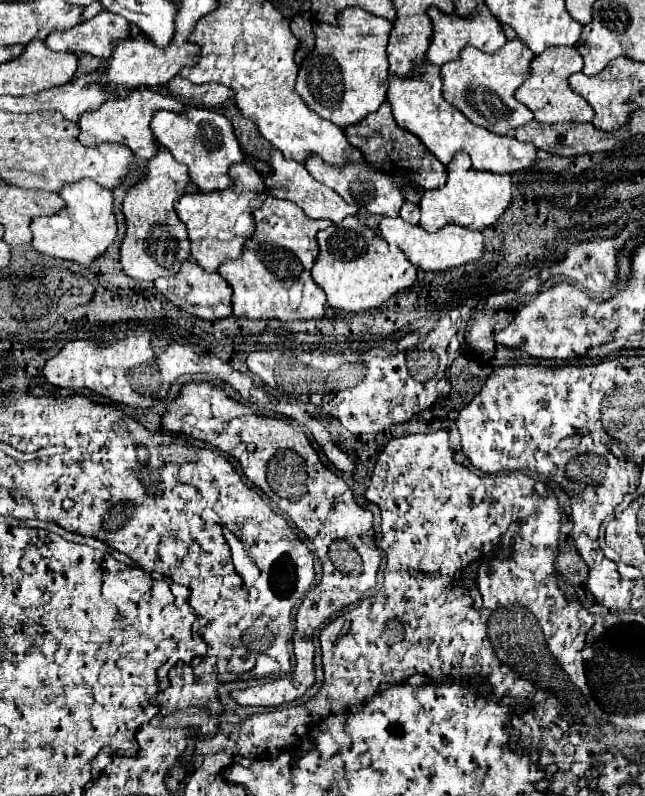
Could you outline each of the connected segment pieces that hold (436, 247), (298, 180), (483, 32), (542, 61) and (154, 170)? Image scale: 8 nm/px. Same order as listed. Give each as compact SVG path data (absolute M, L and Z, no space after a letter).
M398 216L398 218L382 218L378 224L378 230L388 244L400 246L402 252L406 254L406 258L414 266L420 266L424 270L448 270L452 266L460 266L460 264L480 258L482 250L484 250L482 234L470 232L468 228L458 228L458 224L456 226L448 224L446 228L442 228L438 232L426 232L422 226L410 224Z
M276 148L270 150L270 160L268 166L272 168L268 178L264 180L270 196L278 198L278 200L290 200L294 204L298 204L306 216L310 218L328 218L332 222L342 222L346 216L356 216L358 214L358 206L348 204L338 192L334 192L332 188L324 186L322 182L318 182L316 178L310 176L310 172L304 168L304 164L294 162L290 158L284 158L282 152L278 152Z
M478 4L474 16L456 16L456 14L442 14L436 6L430 6L428 8L428 16L432 20L432 26L434 26L434 34L432 34L432 40L430 40L430 48L426 52L426 60L430 64L436 64L436 66L442 66L450 60L456 60L460 50L470 44L470 46L476 46L480 48L482 52L496 52L504 42L506 42L506 36L496 20L496 16L486 8L486 4Z
M546 48L530 62L530 76L518 88L516 98L534 112L534 118L538 122L546 122L546 124L590 122L594 118L594 110L584 98L574 94L568 86L568 76L574 72L580 72L582 66L584 66L582 56L578 56L574 48Z
M158 146L158 152L152 160L148 160L146 172L140 180L128 188L122 212L126 218L126 236L120 246L120 264L122 270L134 280L156 280L160 276L168 278L178 274L184 260L190 258L190 242L186 234L186 226L180 222L174 212L174 200L180 198L190 182L188 168L176 162L168 148Z

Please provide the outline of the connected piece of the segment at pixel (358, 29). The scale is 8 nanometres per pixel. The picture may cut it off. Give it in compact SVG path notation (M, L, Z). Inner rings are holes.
M346 8L338 24L312 26L316 34L314 50L302 60L296 92L322 118L340 128L356 124L366 114L376 112L386 100L388 90L388 58L386 44L392 30L390 20L378 20L360 8Z

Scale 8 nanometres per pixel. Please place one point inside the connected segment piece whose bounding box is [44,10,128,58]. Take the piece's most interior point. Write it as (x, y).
(97, 36)

